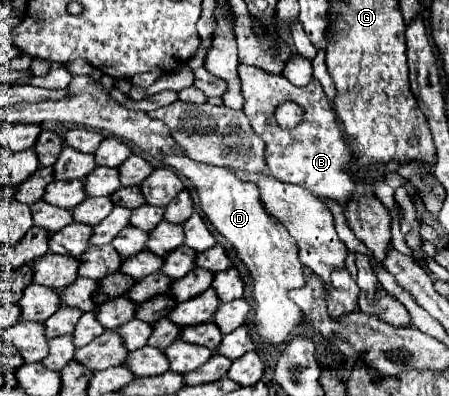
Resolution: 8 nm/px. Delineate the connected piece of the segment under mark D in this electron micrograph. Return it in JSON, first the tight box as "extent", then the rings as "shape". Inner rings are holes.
{"extent":[163,153,303,347],"shape":[[[171,153],[171,157],[163,157],[163,163],[191,181],[191,185],[197,189],[201,211],[215,225],[215,229],[227,237],[227,241],[235,247],[239,259],[251,271],[255,281],[253,297],[257,301],[253,321],[257,323],[261,341],[275,347],[289,341],[289,337],[299,331],[303,313],[287,297],[287,291],[303,287],[303,265],[297,257],[297,245],[293,237],[263,209],[263,203],[259,201],[259,187],[249,181],[239,181],[233,169],[191,161],[187,155]]]}

